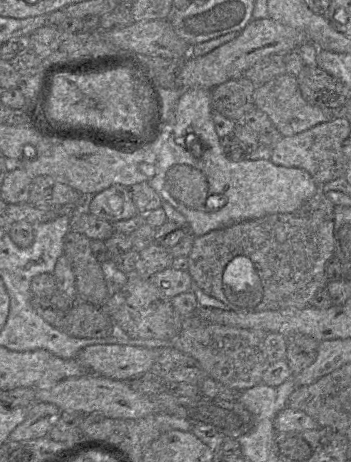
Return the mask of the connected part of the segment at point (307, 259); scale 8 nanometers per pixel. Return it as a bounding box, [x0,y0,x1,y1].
[188,191,334,312]

